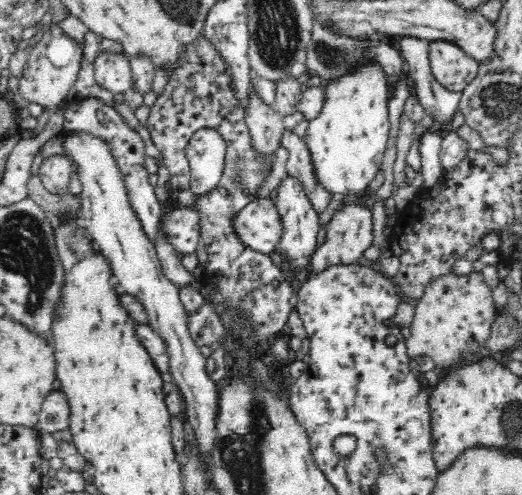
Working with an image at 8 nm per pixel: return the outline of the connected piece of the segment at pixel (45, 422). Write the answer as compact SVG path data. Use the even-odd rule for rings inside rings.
M61 389L50 392L41 403L36 423L38 429L58 434L63 429L68 429L69 423L70 406L66 394Z

